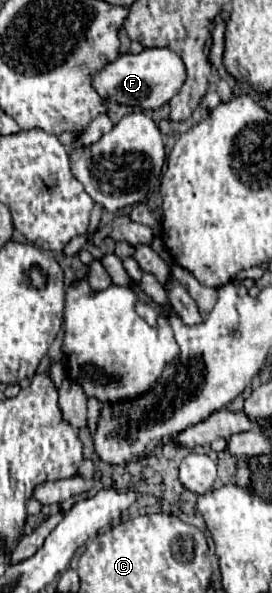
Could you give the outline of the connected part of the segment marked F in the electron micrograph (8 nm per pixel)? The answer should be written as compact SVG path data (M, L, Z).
M143 49L139 55L125 53L119 55L113 63L107 63L101 71L91 77L93 89L111 103L119 105L139 105L141 109L159 109L167 103L185 81L185 65L177 53L171 49Z

